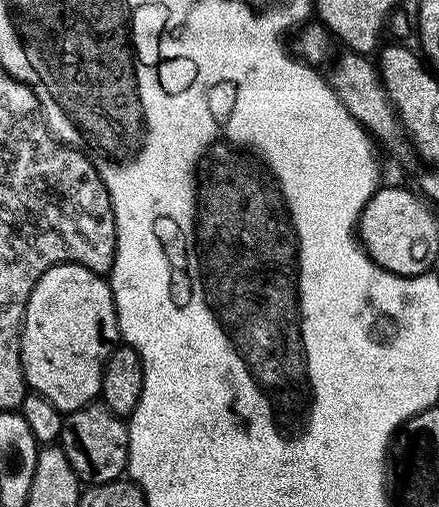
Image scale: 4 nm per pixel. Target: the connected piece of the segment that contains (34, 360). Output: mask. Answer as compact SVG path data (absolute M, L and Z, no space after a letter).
M56 264L38 280L27 302L20 336L24 379L35 393L45 397L60 413L73 412L99 397L104 364L119 340L111 283L81 264Z

